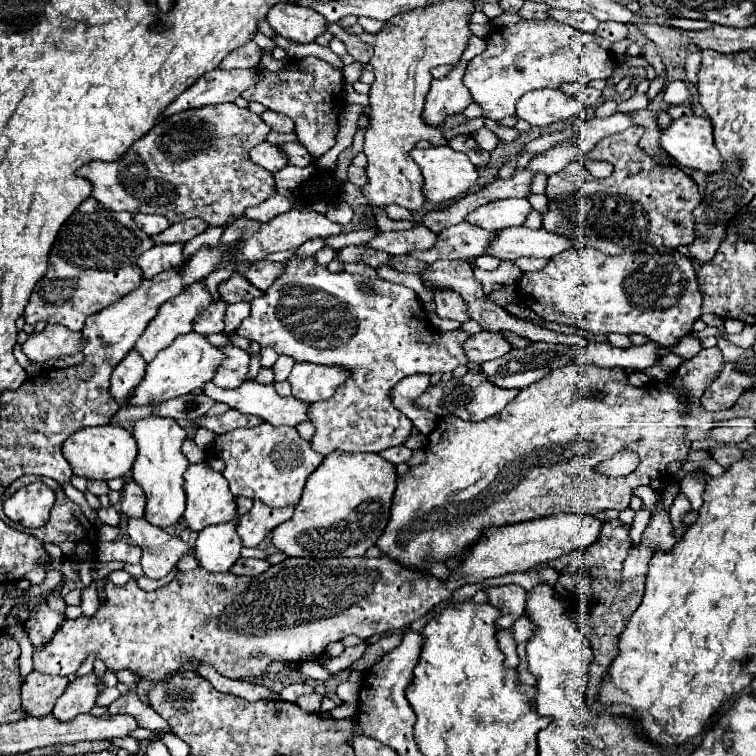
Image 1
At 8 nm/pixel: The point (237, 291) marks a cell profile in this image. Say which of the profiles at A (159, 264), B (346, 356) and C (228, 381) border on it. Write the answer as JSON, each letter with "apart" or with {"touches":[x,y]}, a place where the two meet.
{"A":"apart","B":{"touches":[257,297]},"C":"apart"}

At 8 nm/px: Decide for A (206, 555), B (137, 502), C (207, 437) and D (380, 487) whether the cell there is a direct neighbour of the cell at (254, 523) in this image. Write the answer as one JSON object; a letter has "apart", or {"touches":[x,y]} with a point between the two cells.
{"A":{"touches":[237,534]},"B":"apart","C":"apart","D":{"touches":[282,522]}}

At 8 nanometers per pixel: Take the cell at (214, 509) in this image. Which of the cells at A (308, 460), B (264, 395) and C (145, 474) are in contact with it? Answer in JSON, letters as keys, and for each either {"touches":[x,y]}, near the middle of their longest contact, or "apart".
{"A":{"touches":[228,485]},"B":"apart","C":{"touches":[184,492]}}

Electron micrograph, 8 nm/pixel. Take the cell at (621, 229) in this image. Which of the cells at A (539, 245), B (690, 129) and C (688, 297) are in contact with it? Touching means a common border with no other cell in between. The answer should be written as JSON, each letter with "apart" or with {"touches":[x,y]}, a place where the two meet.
{"A":{"touches":[560,233]},"B":{"touches":[680,166]},"C":{"touches":[624,252]}}

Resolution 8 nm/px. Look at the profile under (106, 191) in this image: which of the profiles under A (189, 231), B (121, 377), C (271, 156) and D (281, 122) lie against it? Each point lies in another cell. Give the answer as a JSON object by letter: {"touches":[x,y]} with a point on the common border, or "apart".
{"A":{"touches":[191,217]},"B":"apart","C":{"touches":[255,162]},"D":{"touches":[266,122]}}

